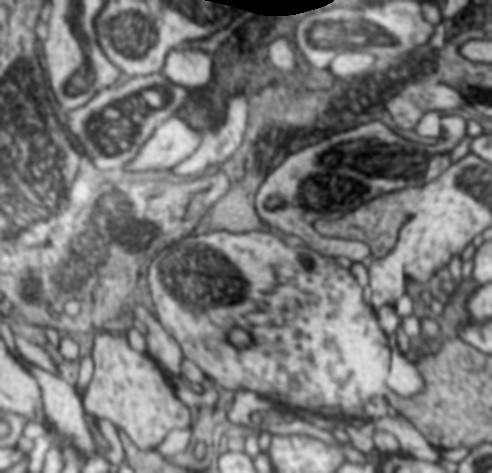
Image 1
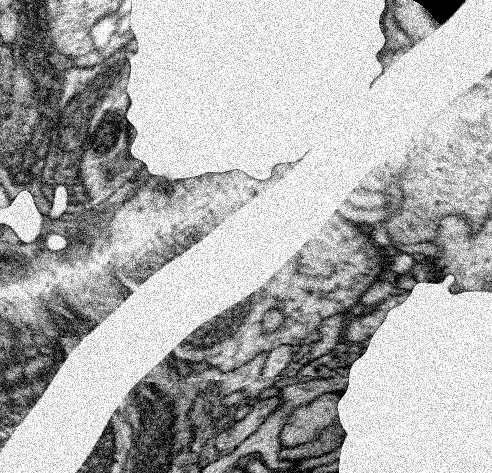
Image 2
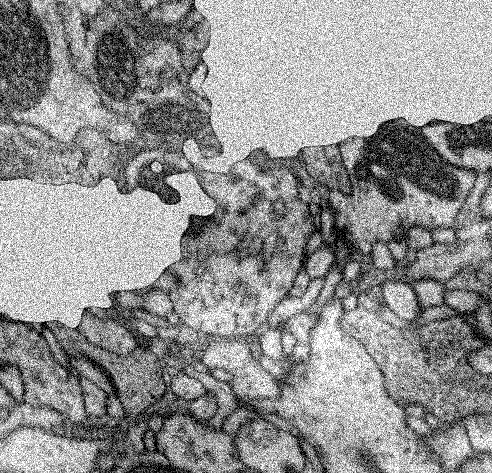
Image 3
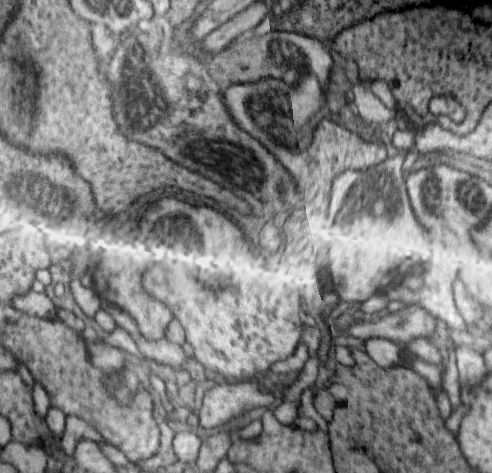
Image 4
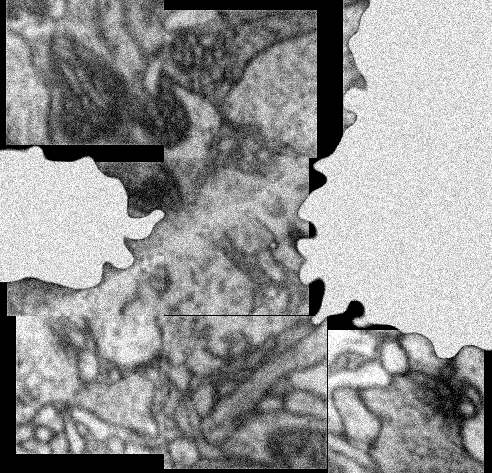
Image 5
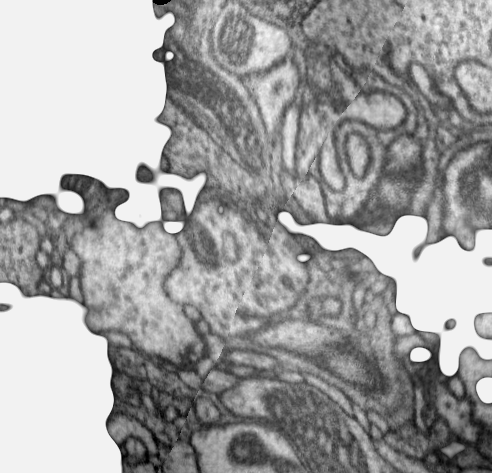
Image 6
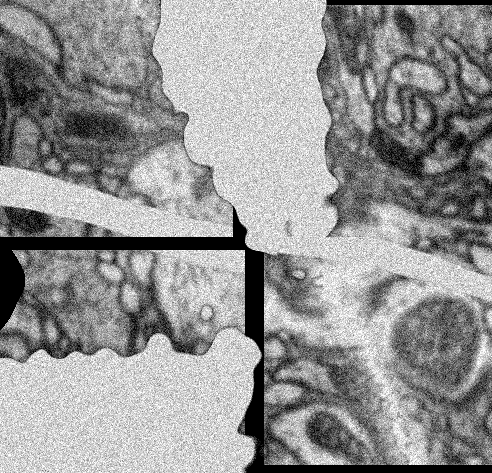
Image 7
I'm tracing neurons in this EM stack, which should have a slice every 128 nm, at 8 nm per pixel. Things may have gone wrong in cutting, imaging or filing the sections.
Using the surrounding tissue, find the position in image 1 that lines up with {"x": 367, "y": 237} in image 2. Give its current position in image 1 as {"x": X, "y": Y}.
{"x": 372, "y": 390}

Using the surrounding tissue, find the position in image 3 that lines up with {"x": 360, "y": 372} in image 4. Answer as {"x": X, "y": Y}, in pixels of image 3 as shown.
{"x": 377, "y": 326}

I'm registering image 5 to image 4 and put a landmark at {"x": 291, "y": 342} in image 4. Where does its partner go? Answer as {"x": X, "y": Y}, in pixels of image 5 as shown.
{"x": 282, "y": 303}

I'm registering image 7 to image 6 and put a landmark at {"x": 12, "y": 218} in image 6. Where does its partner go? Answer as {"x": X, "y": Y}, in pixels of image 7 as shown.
{"x": 70, "y": 172}

